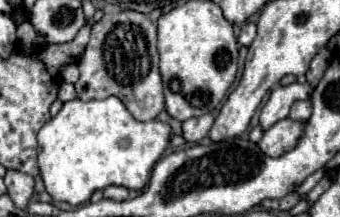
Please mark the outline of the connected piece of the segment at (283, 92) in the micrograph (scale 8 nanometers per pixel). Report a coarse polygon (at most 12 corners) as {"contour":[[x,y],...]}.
{"contour":[[310,84],[276,86],[260,112],[266,130],[288,118],[290,106],[308,100]]}

